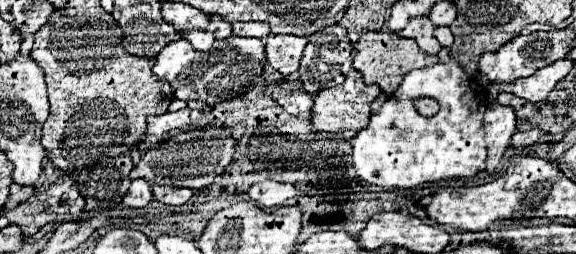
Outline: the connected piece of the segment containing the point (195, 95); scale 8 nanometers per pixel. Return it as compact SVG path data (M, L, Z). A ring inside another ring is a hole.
M228 36L226 40L214 40L214 46L208 52L198 52L186 38L170 42L164 50L156 56L154 74L160 80L166 80L180 100L202 100L206 104L218 104L224 100L234 98L236 94L236 62L242 64L242 94L246 94L254 80L262 74L262 60L264 60L264 44L258 38L242 38L242 36Z

